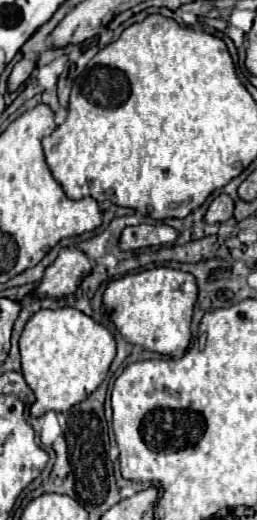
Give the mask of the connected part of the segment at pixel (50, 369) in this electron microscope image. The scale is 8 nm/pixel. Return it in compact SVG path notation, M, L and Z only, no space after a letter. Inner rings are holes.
M40 308L24 326L20 336L22 374L36 400L30 406L30 416L38 418L44 412L66 412L74 404L86 400L104 380L116 354L114 336L96 320L76 308L44 310Z

